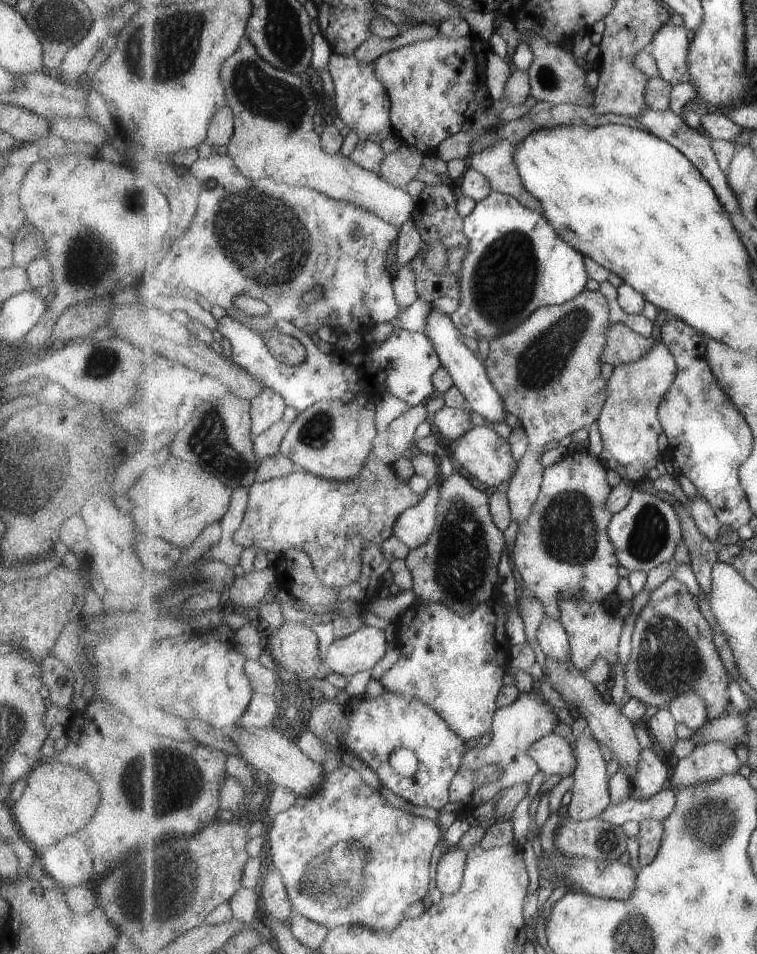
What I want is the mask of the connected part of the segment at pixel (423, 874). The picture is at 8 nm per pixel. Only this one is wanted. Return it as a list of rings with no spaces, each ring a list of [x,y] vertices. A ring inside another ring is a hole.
[[[341,765],[334,771],[326,772],[324,785],[314,795],[297,797],[295,804],[289,810],[270,818],[267,839],[272,866],[279,869],[297,914],[324,924],[330,930],[343,925],[363,925],[370,929],[377,929],[382,933],[390,933],[405,919],[403,918],[403,914],[405,914],[405,910],[411,904],[415,904],[419,900],[423,901],[423,898],[428,896],[429,890],[431,890],[431,882],[433,882],[431,880],[433,850],[435,850],[437,844],[443,842],[444,833],[445,829],[441,827],[438,821],[432,821],[428,818],[408,813],[396,806],[391,806],[381,792],[374,789],[368,782],[365,782],[365,779],[361,776],[361,772],[357,768],[349,765]]]

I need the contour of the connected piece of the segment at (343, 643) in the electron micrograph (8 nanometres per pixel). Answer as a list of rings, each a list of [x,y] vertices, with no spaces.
[[[363,626],[351,636],[335,639],[325,661],[332,672],[348,679],[361,670],[375,669],[388,653],[388,644],[382,629]]]

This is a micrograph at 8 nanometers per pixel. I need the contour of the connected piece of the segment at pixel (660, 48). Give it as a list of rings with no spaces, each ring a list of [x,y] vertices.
[[[667,24],[651,44],[650,53],[659,68],[659,76],[673,84],[690,80],[688,67],[689,34],[684,25]]]

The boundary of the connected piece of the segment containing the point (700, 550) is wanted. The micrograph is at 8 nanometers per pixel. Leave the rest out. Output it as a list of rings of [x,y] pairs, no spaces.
[[[685,506],[677,508],[678,515],[681,518],[680,526],[683,527],[684,538],[687,546],[690,548],[692,562],[691,565],[695,571],[702,592],[709,601],[712,595],[713,575],[717,561],[717,552],[721,550],[720,543],[711,542],[694,523],[692,515],[687,514]]]

